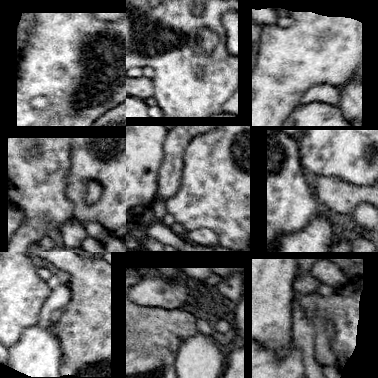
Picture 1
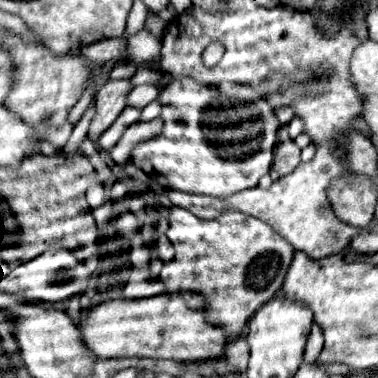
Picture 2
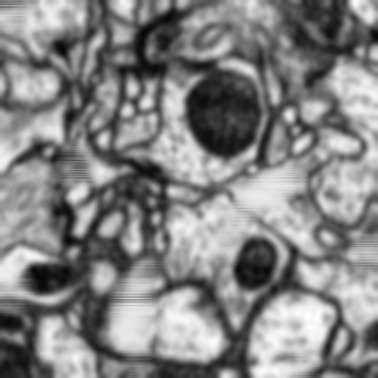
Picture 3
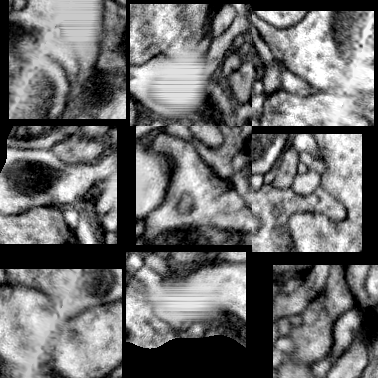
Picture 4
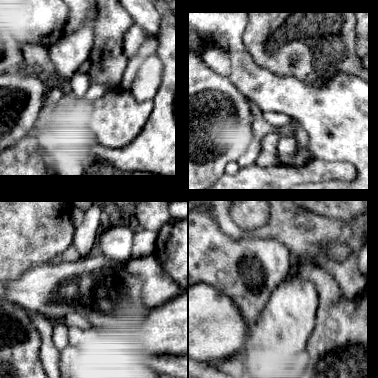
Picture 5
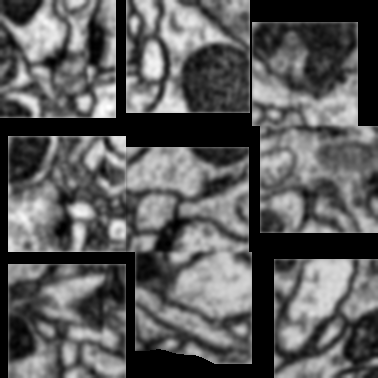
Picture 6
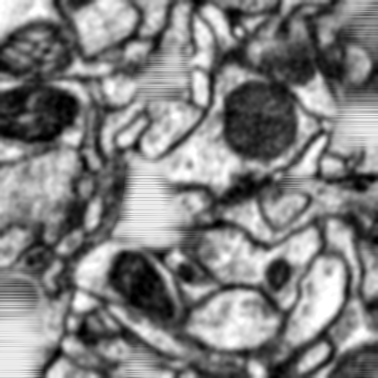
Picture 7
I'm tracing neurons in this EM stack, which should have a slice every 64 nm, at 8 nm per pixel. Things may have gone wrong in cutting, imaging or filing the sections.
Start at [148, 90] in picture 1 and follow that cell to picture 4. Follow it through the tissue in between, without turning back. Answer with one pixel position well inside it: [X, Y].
[287, 168]

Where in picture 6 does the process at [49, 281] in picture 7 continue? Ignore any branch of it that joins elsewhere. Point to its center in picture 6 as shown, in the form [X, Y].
[47, 329]

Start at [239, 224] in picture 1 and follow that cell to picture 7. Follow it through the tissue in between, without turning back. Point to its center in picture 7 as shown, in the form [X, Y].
[229, 255]

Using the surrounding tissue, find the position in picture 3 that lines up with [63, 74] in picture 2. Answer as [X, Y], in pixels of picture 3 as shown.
[45, 78]

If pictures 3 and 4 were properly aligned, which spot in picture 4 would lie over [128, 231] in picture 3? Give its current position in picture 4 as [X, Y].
[240, 80]

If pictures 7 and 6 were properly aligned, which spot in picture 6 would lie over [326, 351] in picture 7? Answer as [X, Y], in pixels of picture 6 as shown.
[340, 325]

